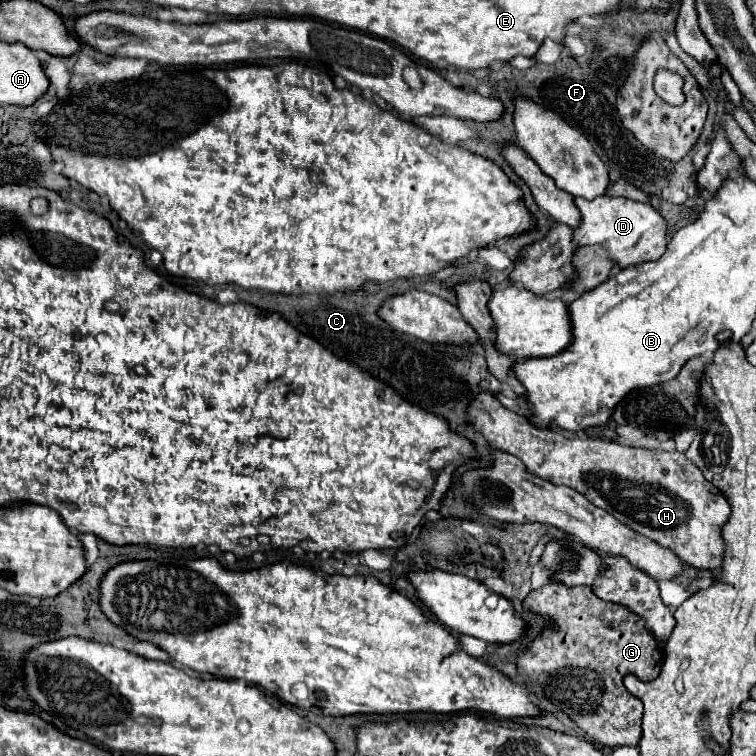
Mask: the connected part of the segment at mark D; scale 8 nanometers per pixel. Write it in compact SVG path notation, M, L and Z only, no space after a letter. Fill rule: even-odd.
M599 196L595 200L573 198L573 202L581 212L581 222L577 228L573 228L573 240L579 246L599 244L609 252L609 258L619 268L639 266L643 262L657 260L665 252L667 224L665 218L651 204L613 196Z

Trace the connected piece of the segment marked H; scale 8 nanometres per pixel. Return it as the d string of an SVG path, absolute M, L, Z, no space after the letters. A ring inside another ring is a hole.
M479 392L465 410L467 422L475 426L475 430L493 446L503 452L509 452L517 456L531 474L549 480L553 484L565 484L569 488L579 490L585 498L589 494L589 500L613 514L619 522L627 524L629 528L637 530L639 534L647 538L655 538L661 546L667 546L675 550L689 566L695 568L707 568L707 570L719 570L723 564L725 546L713 546L713 522L723 526L729 518L729 504L721 494L713 494L713 484L707 482L697 466L685 458L681 452L661 452L651 454L643 448L631 448L621 446L613 440L581 440L581 438L567 438L559 432L541 430L529 424L525 416L519 416L511 410L507 410L491 392Z

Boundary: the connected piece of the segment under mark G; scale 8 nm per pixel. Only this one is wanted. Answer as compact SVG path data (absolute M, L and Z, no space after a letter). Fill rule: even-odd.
M547 584L539 590L531 590L521 604L525 610L531 610L539 618L543 618L547 626L537 638L539 642L543 642L541 650L535 650L531 646L519 648L517 672L525 676L529 684L535 684L539 690L543 690L545 698L553 706L563 710L585 734L591 736L593 742L609 748L637 746L641 738L643 702L625 690L623 676L637 674L641 680L653 680L659 676L665 656L661 642L657 642L653 632L645 626L645 620L621 604L597 598L589 586L569 588L561 584Z

